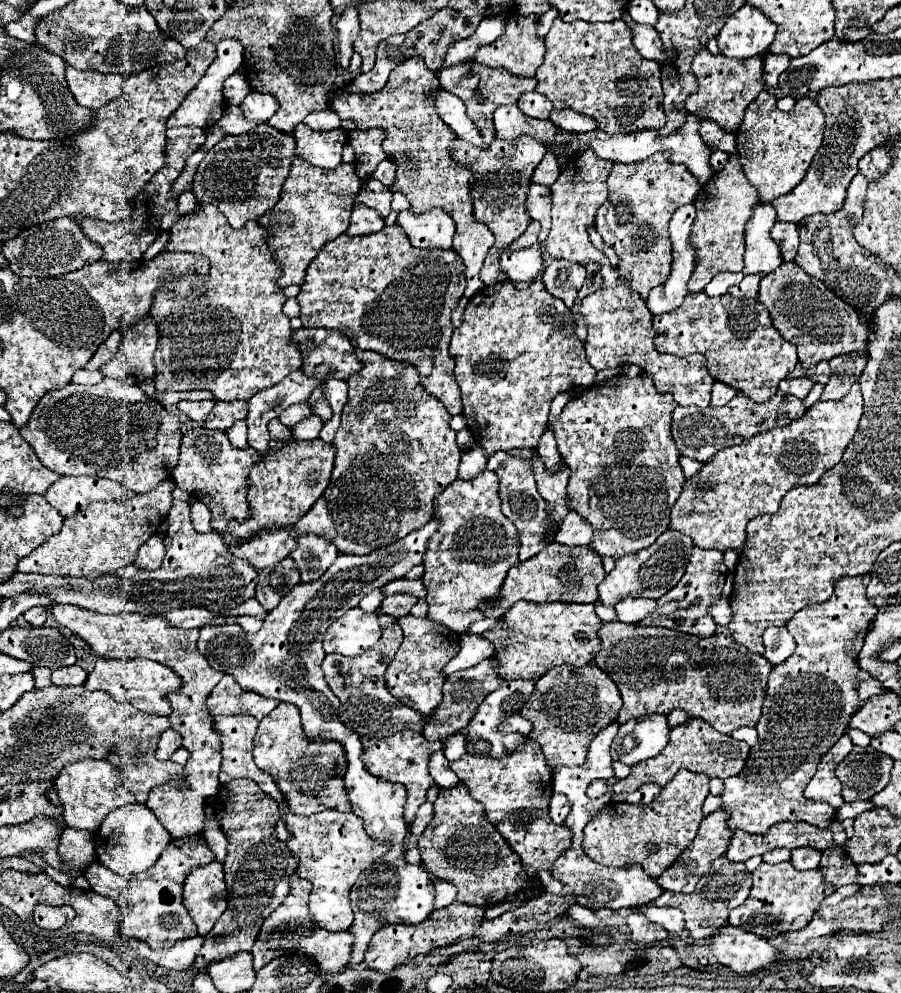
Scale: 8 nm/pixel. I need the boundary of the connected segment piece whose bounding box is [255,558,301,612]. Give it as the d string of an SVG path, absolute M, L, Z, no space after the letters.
M285 558L283 562L279 562L273 568L259 570L255 598L269 612L281 602L283 596L287 596L291 592L293 586L299 584L299 580L301 578L299 578L297 564L291 558Z

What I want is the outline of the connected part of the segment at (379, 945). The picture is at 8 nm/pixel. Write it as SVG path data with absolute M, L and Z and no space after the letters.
M453 902L445 908L433 910L429 914L429 918L417 926L407 926L407 924L389 924L385 928L381 928L373 940L369 942L367 954L365 954L365 962L369 964L369 968L377 970L377 972L391 972L397 966L407 964L409 960L413 960L419 954L429 954L435 948L441 946L449 946L459 938L469 938L473 936L473 930L481 924L485 914L485 908L473 908L473 906L465 906L461 902Z

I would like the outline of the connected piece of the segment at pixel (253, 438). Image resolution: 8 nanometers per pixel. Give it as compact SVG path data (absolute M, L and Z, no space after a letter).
M301 370L291 372L285 380L275 384L273 388L265 392L257 392L253 400L249 400L249 414L245 420L249 420L247 430L247 442L257 452L265 454L269 450L269 430L267 422L271 418L277 418L283 408L305 402L311 392L321 384L321 380L309 380Z

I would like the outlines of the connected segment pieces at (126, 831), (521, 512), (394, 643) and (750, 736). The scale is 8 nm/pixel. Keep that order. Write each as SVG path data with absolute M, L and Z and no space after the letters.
M129 804L113 810L101 824L101 828L95 834L95 852L97 860L107 866L109 870L121 874L123 878L129 878L133 874L149 870L165 850L165 846L171 842L171 836L165 832L161 822L145 808L145 804Z
M495 452L493 456L489 456L487 468L497 472L499 480L501 480L499 494L501 494L501 502L503 502L503 514L517 526L517 532L519 532L519 542L521 542L519 560L529 560L529 558L537 556L547 544L553 542L555 524L549 518L551 514L545 508L545 500L537 492L531 460L527 460L527 458L523 460L521 456L511 456L507 452Z
M379 614L381 620L381 628L383 628L383 636L379 638L379 642L369 648L367 652L363 652L357 658L345 658L341 654L327 654L321 668L325 672L325 680L329 682L329 688L333 690L333 694L339 698L341 706L339 706L339 720L351 728L353 732L357 732L363 738L381 738L387 736L389 732L395 730L395 726L399 724L409 724L409 722L421 722L425 720L419 712L415 712L409 706L403 706L399 700L395 700L389 690L385 688L385 668L389 666L389 662L393 660L395 652L401 646L403 640L403 632L399 622L393 616L387 614Z
M739 726L739 728L735 728L735 730L731 732L731 736L733 736L735 740L749 742L751 746L753 746L753 744L757 744L757 730L755 730L755 728L751 728L751 726Z

